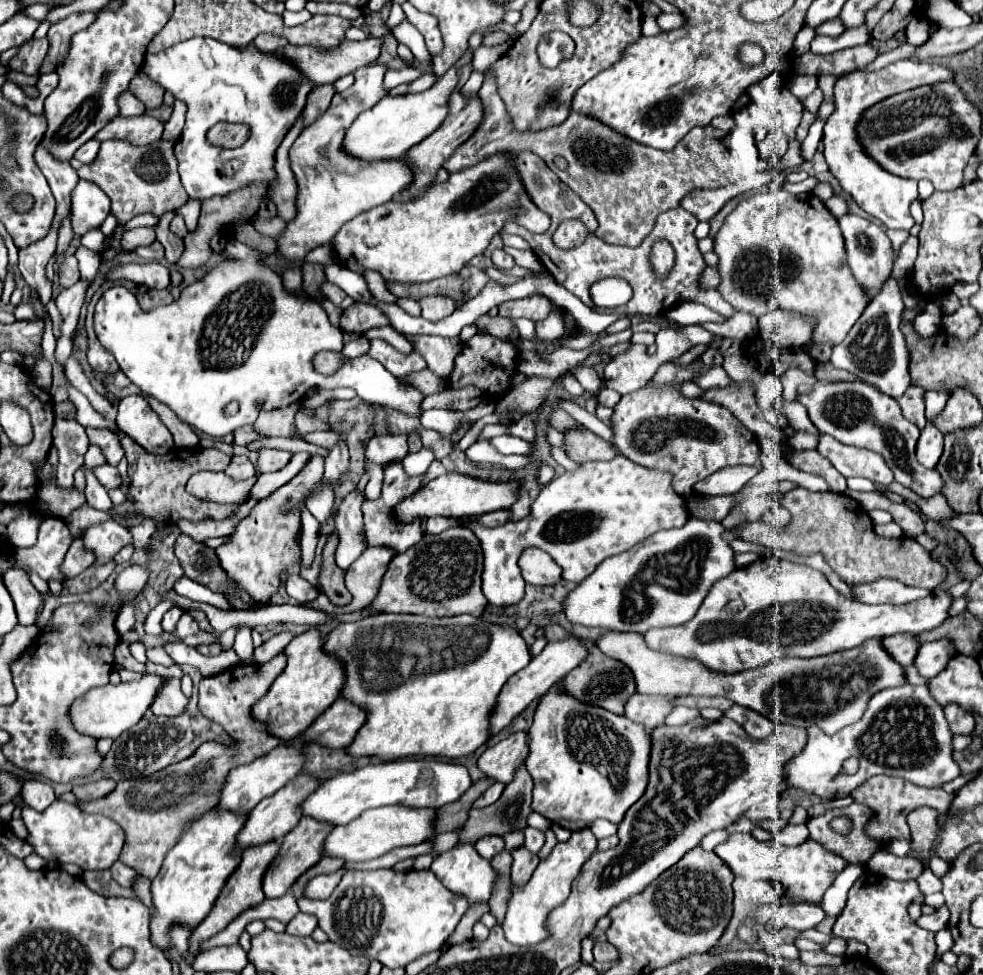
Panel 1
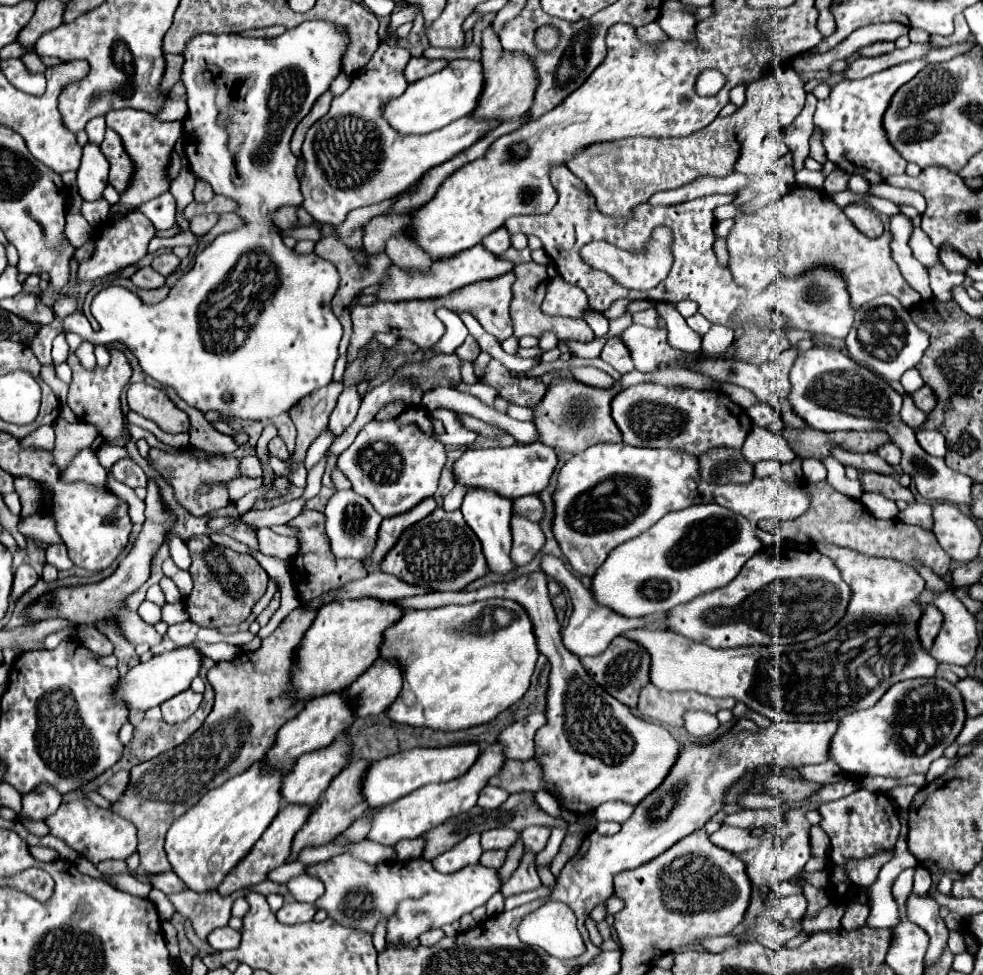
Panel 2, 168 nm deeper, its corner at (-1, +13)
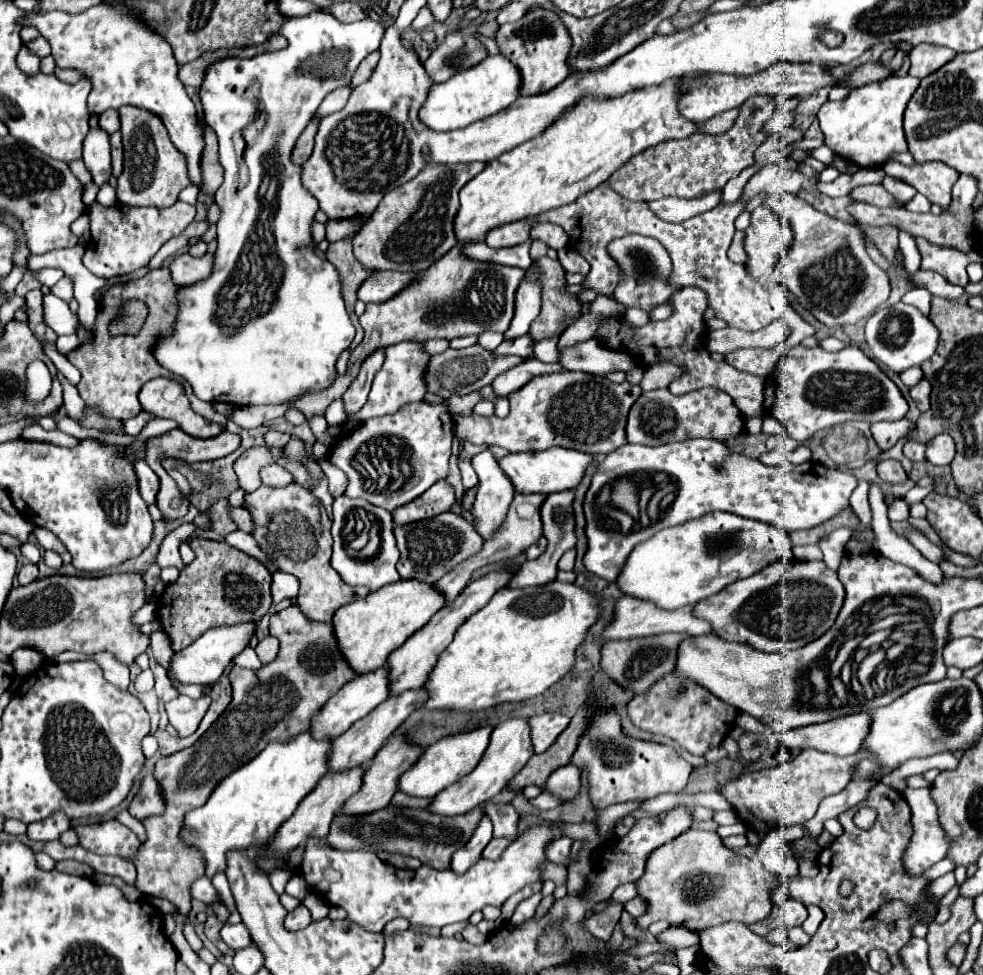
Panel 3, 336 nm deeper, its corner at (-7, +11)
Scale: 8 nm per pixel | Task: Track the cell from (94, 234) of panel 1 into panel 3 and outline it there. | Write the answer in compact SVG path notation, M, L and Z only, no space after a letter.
M106 183L106 187L100 187L100 191L96 195L96 203L100 203L102 207L114 207L118 203L116 193L114 193L114 189L108 183Z

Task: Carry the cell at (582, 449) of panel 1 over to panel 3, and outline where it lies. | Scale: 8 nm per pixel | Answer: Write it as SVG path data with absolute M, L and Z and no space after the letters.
M590 373L540 375L508 395L510 415L506 419L474 413L454 415L454 435L474 445L498 445L510 453L542 451L558 445L590 455L606 455L626 445L626 415L640 393L638 385L612 383Z

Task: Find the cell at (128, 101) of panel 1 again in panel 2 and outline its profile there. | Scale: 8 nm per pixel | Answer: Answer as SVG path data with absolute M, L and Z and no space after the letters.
M168 97L166 103L164 103L162 113L156 115L156 117L158 117L160 121L176 121L176 119L182 121L182 119L186 117L186 113L188 113L188 107L186 107L184 101L176 101L176 99Z

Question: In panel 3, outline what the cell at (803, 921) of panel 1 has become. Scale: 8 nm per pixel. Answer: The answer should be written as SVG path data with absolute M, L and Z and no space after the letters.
M786 899L780 905L780 921L784 923L784 927L798 927L802 925L802 921L806 919L806 907L796 901L796 899Z

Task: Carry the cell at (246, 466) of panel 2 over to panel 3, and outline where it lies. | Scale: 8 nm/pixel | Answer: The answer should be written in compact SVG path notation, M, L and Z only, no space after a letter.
M276 463L266 465L266 467L260 471L260 477L262 477L262 483L264 483L264 485L270 485L270 487L282 487L282 485L292 483L292 475L290 475L284 467L280 467L280 465L276 465Z

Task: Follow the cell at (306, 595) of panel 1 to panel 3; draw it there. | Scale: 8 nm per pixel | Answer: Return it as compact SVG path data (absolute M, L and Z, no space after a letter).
M230 509L230 517L236 521L236 525L238 525L238 529L242 529L244 533L248 533L248 535L252 535L254 533L254 521L252 521L252 517L250 517L250 513L248 511L244 511L244 509Z

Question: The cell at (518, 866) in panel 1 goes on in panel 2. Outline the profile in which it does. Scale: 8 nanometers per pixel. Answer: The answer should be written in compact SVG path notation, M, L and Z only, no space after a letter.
M524 853L524 857L520 859L518 869L512 873L512 877L502 885L500 893L504 897L510 895L518 895L522 891L532 891L536 887L540 887L540 877L536 873L536 865L534 865L536 855L534 853Z

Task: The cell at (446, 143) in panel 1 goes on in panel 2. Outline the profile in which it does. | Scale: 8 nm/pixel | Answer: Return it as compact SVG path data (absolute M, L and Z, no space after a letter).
M486 27L482 31L482 65L486 75L486 87L480 97L480 103L472 115L480 119L500 119L510 121L514 117L522 117L532 107L532 97L536 93L538 75L536 65L532 65L530 57L526 53L508 53L500 45L500 37L492 31L492 27Z

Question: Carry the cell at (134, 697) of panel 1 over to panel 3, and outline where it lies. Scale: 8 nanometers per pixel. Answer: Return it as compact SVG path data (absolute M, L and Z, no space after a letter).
M242 623L242 625L234 625L234 627L216 627L216 629L206 631L192 645L188 645L186 649L172 655L170 669L168 669L168 679L170 679L172 687L216 683L220 679L224 667L232 661L232 657L250 643L250 637L254 635L254 631L256 631L256 627L252 623Z

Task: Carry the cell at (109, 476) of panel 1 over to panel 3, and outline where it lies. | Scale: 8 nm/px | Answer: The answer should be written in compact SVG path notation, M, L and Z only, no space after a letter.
M136 459L132 465L134 465L134 473L138 477L140 495L144 497L146 503L156 503L156 493L158 493L158 477L156 477L156 473L146 465L144 459Z

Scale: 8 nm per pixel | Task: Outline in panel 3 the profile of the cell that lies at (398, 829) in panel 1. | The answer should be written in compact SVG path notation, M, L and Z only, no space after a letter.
M508 719L504 723L500 723L490 737L490 745L484 751L478 767L462 777L460 781L448 785L446 789L442 789L436 797L432 797L430 805L426 807L428 813L432 815L444 815L444 817L454 817L454 815L464 815L468 811L472 811L474 807L490 801L496 793L500 793L506 783L526 765L526 761L534 755L532 751L532 743L530 743L530 729L528 729L528 721L526 719Z

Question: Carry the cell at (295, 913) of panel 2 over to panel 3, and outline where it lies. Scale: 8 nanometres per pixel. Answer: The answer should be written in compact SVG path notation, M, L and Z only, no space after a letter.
M298 905L294 911L290 911L290 913L286 915L284 927L286 927L288 931L300 931L300 929L308 927L310 923L312 923L312 915L310 915L310 911L306 911L306 907Z

